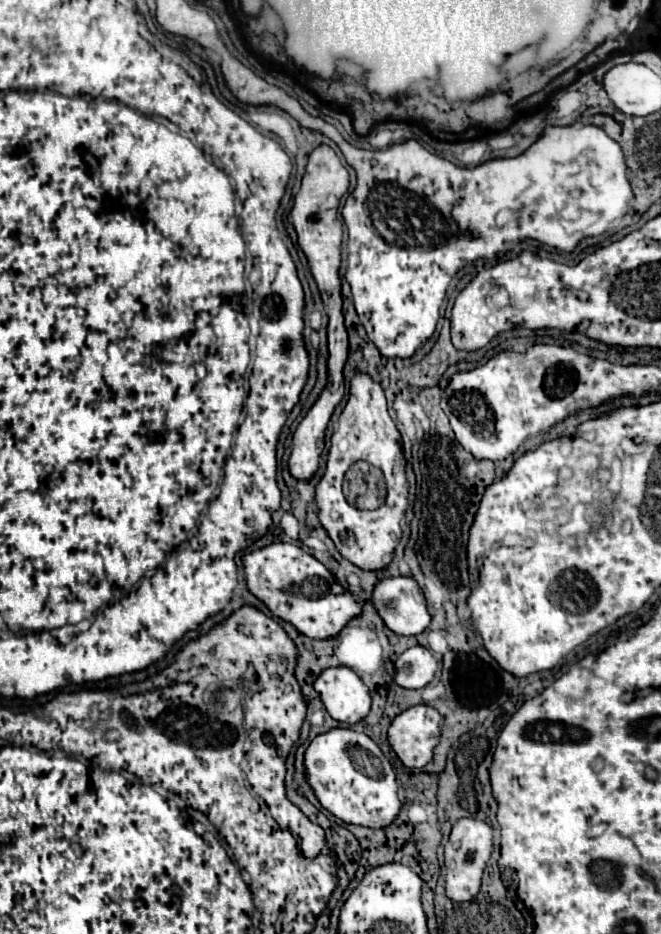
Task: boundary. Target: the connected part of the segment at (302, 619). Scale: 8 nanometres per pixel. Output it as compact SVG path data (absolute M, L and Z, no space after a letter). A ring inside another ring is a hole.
M274 542L270 546L244 554L242 564L248 590L258 600L262 600L274 616L290 622L308 638L332 638L344 628L350 618L358 616L360 612L354 596L340 584L336 584L330 570L326 570L324 564L320 564L300 546Z

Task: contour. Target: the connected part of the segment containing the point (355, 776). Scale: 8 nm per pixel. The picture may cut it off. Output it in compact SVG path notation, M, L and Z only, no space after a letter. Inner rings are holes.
M332 728L318 734L304 752L304 774L322 808L346 824L384 828L400 810L392 764L374 740L352 728Z

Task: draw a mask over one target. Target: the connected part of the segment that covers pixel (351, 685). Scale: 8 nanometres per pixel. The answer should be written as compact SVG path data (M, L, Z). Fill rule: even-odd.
M346 666L326 668L314 682L314 690L320 694L320 700L328 714L344 724L356 724L370 712L370 690L362 684L358 674Z

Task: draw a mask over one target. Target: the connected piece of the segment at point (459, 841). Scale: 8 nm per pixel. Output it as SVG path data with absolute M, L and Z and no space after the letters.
M460 818L450 832L448 842L444 844L444 888L446 896L454 902L464 902L476 896L480 888L480 878L484 872L484 866L492 852L492 828L486 822L474 820L474 818Z

